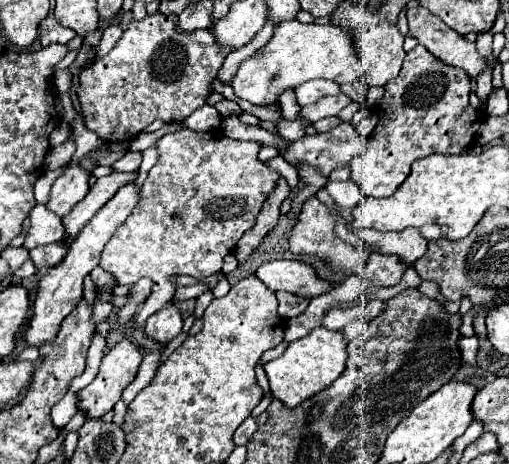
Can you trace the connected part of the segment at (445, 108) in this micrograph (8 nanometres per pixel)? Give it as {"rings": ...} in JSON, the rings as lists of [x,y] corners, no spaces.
{"rings":[[[416,45],[414,49],[410,49],[404,57],[400,75],[392,79],[388,85],[384,85],[378,127],[374,129],[374,133],[366,137],[364,151],[356,159],[352,159],[352,165],[350,165],[352,179],[360,185],[362,193],[366,197],[390,197],[404,183],[404,179],[410,173],[410,165],[416,159],[428,157],[432,153],[458,155],[470,149],[470,145],[476,143],[476,131],[480,127],[482,113],[470,105],[468,95],[470,95],[470,77],[462,69],[442,63],[422,45]]]}

